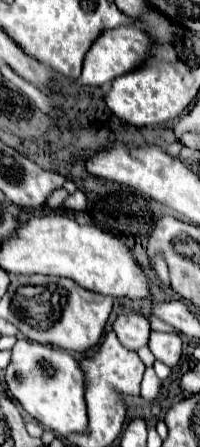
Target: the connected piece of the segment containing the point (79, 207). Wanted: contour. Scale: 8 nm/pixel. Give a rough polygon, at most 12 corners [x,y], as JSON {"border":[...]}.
{"border":[[80,189],[64,199],[68,211],[84,211],[86,197]]}

